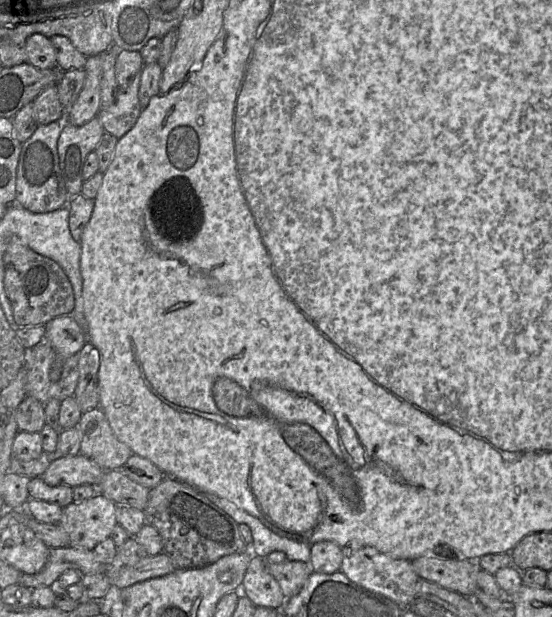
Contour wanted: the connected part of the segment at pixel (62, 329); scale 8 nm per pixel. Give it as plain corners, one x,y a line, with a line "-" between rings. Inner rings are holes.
70,315
56,317
44,326
44,338
57,354
57,360
50,370
49,377
52,381
57,381
62,372
62,361
78,354
87,338
81,327

